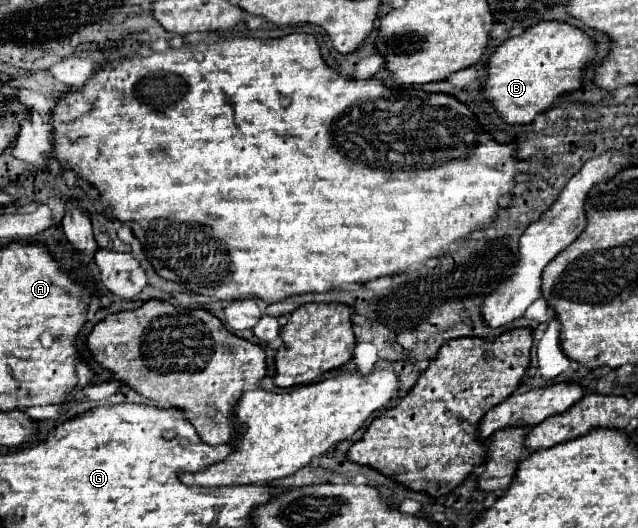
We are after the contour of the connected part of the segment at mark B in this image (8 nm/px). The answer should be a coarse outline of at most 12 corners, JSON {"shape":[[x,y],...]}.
{"shape":[[541,21],[489,57],[487,99],[531,123],[583,85],[597,43]]}

